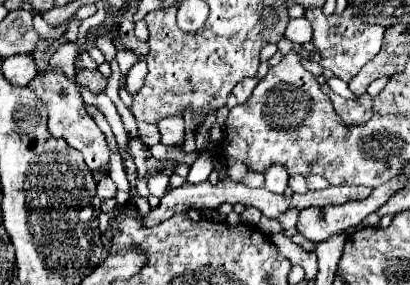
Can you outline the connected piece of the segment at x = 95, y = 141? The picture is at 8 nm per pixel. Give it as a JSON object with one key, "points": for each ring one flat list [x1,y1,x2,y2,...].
{"points":[[46,67,44,73,30,83,30,89,46,105,46,111,48,111,48,131,52,133,52,137,64,139,70,147,78,149,84,155,84,161,86,161,86,165,92,171,108,167,108,163,110,163,110,151,108,151,108,145,106,145,106,137,98,129,98,125,94,123,94,119,88,115,86,105,84,105,82,95,80,95,80,85,76,81,68,79,60,69]]}

